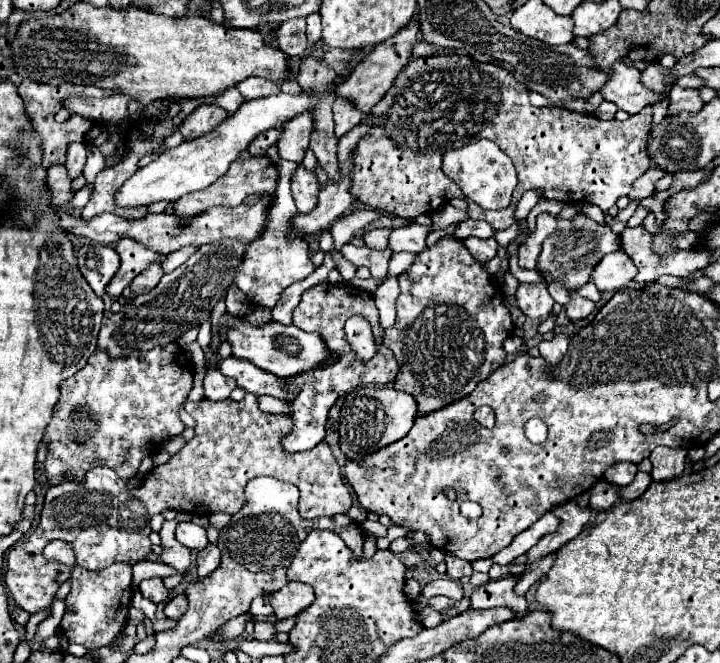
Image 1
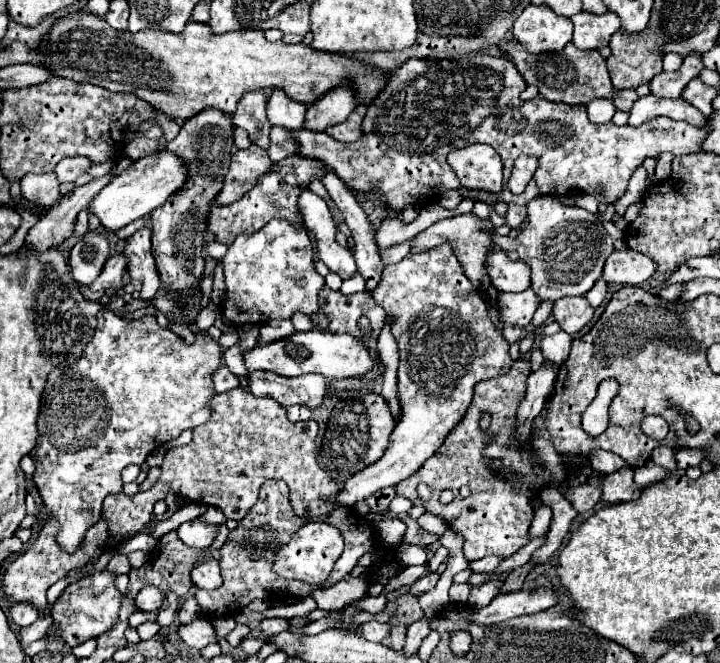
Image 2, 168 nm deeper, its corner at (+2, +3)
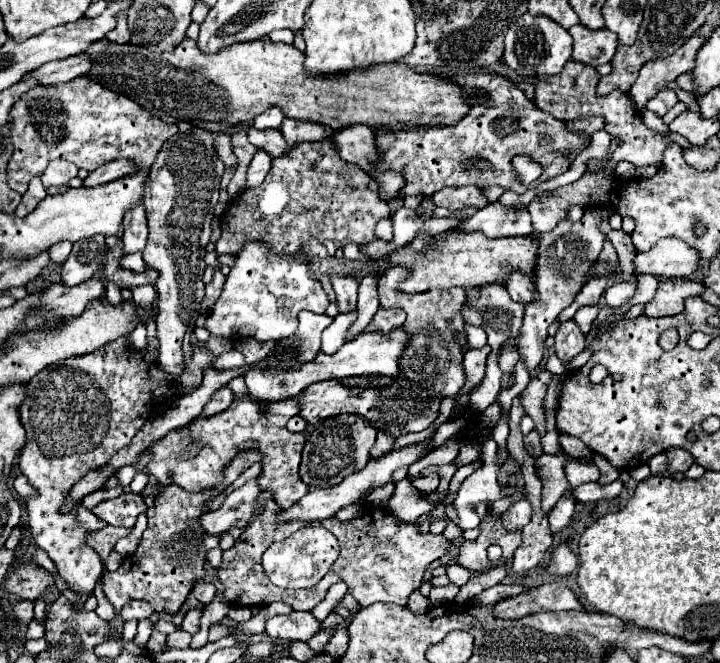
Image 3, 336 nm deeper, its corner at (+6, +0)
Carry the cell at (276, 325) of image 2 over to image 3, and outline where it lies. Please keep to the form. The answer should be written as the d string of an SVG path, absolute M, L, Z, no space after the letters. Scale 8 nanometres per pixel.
M246 338L246 340L236 340L234 342L234 350L242 352L246 364L256 364L258 360L264 360L268 356L270 350L274 350L276 342L258 342L258 340L252 340L252 338Z

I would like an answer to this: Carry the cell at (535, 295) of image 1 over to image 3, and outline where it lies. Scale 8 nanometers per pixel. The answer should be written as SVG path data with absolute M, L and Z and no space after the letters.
M484 286L476 302L464 302L462 316L466 324L484 328L488 344L498 350L508 338L518 338L524 306L514 302L504 286Z

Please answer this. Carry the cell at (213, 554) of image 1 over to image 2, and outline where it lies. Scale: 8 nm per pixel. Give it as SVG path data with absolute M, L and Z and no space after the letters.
M206 559L192 569L192 581L200 589L216 589L222 585L220 565L216 559Z

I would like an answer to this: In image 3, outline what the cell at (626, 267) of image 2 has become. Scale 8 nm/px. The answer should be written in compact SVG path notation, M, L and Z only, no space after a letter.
M662 238L650 252L636 254L634 274L690 278L700 264L700 252L678 238Z

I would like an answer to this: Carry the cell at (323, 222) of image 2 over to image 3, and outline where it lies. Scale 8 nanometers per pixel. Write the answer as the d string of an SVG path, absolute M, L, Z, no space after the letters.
M334 276L332 286L336 292L336 304L338 312L352 312L356 308L356 296L358 296L358 282L352 276Z

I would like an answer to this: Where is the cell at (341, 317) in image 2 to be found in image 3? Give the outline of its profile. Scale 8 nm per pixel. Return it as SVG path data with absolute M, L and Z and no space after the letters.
M378 308L376 316L372 318L372 322L368 324L366 332L390 332L392 328L400 328L404 326L406 320L406 312L402 312L400 308Z

